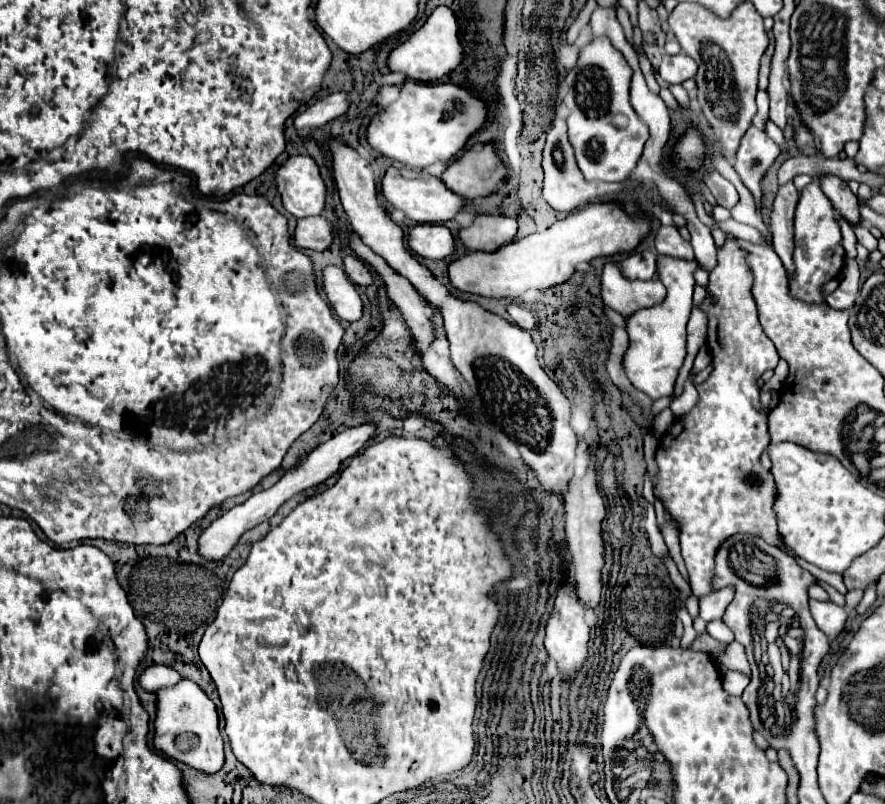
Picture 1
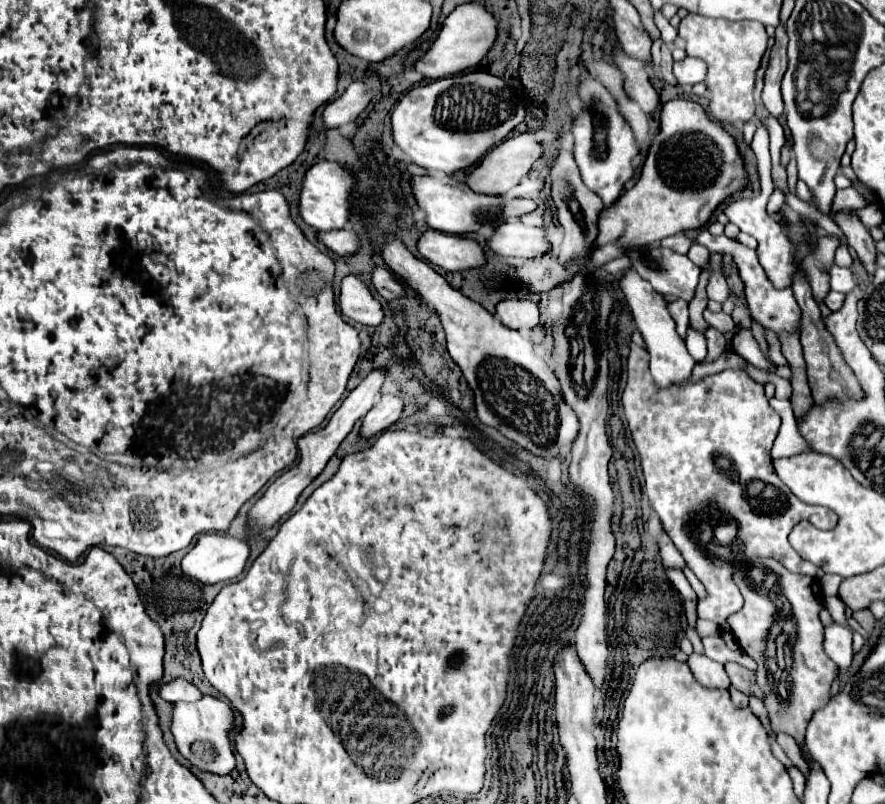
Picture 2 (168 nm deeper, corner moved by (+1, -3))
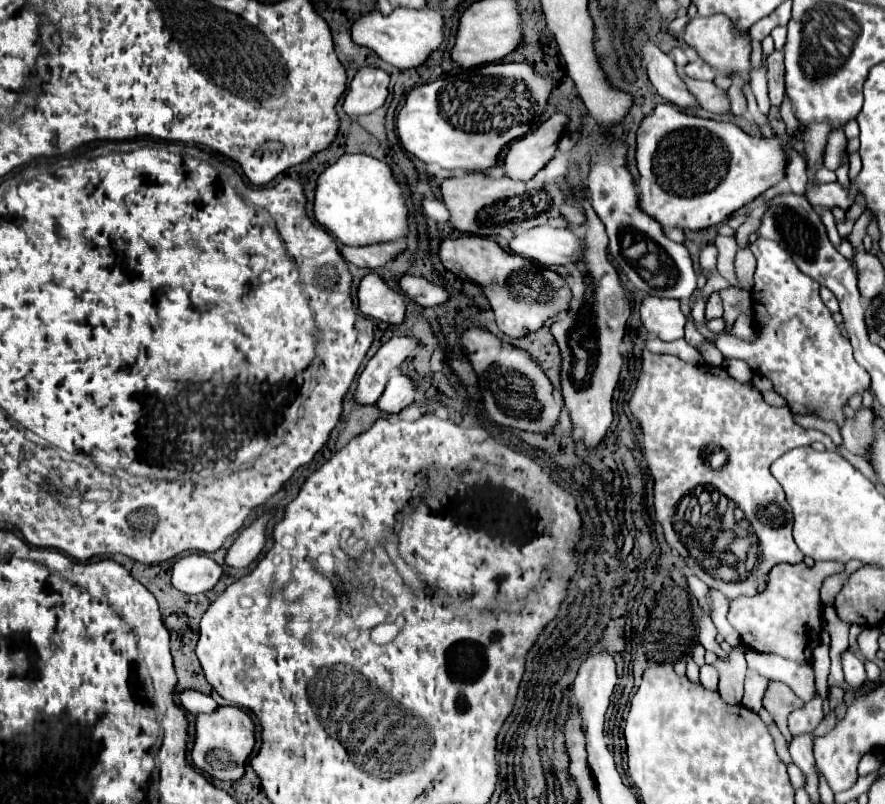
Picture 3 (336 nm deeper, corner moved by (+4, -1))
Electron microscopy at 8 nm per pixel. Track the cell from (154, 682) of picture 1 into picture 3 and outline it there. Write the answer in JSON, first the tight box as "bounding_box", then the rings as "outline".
{"bounding_box":[180,691,218,715],"outline":[[[182,691],[180,693],[180,703],[186,711],[198,715],[198,713],[212,713],[214,709],[218,709],[218,703],[210,697],[210,695],[204,695],[200,691]]]}

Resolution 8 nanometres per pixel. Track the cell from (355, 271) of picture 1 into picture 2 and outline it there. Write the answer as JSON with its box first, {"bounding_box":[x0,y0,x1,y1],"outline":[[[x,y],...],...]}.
{"bounding_box":[371,267,405,301],"outline":[[[373,267],[371,269],[371,283],[373,283],[375,291],[387,301],[405,295],[403,283],[385,267]]]}

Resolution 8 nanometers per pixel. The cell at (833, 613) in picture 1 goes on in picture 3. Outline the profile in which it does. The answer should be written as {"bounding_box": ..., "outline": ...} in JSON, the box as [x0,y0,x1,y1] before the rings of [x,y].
{"bounding_box":[842,649,866,687],"outline":[[[846,649],[844,655],[842,655],[842,669],[844,669],[844,677],[846,677],[846,681],[848,681],[850,685],[858,687],[858,685],[862,685],[862,683],[866,681],[866,669],[864,669],[864,665],[850,653],[850,649]]]}

